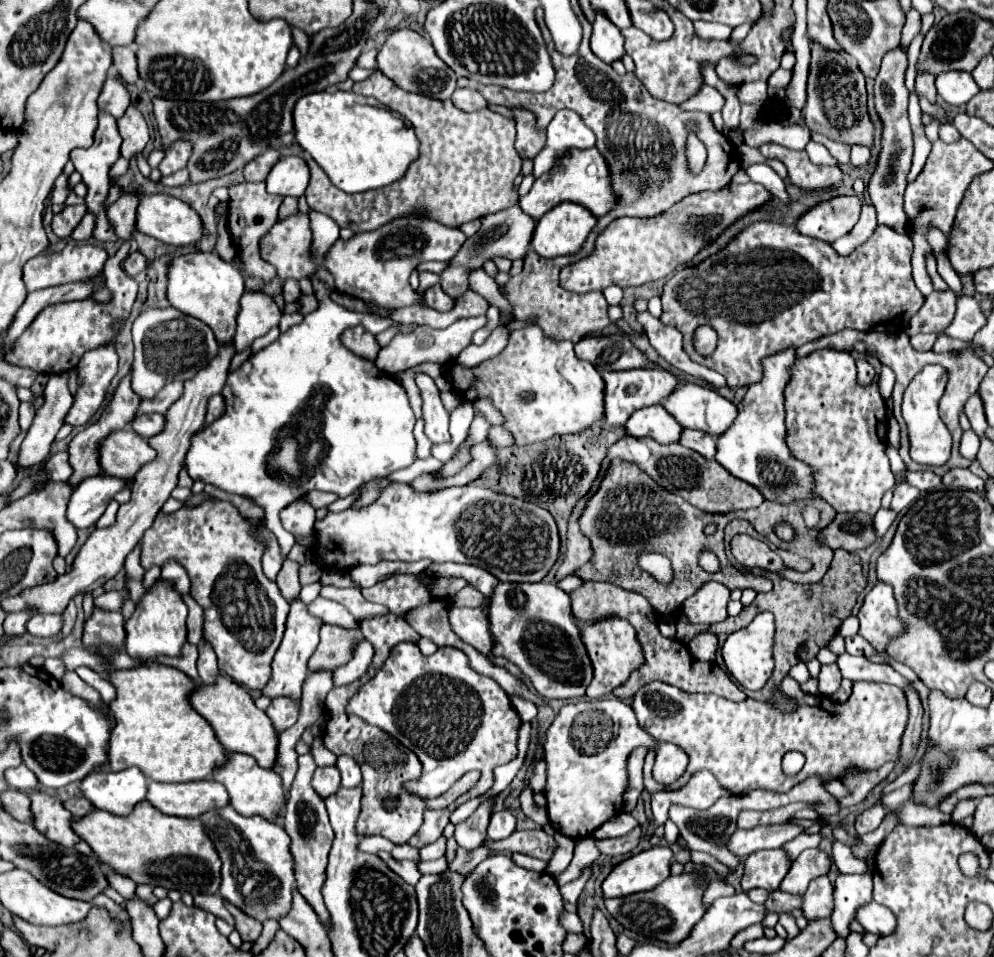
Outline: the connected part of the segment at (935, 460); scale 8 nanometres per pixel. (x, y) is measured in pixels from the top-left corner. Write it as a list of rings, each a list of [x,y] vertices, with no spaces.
[[[926,366],[922,372],[914,376],[910,386],[904,392],[904,402],[902,402],[902,416],[908,424],[910,432],[910,456],[914,462],[920,464],[934,464],[934,466],[944,465],[951,456],[953,445],[952,436],[946,425],[940,419],[938,411],[938,400],[946,388],[948,372],[942,366]]]

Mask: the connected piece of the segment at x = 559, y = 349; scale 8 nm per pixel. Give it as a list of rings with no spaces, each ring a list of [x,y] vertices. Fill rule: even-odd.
[[[526,326],[520,330],[512,330],[508,336],[506,348],[476,368],[462,368],[462,364],[450,362],[446,366],[446,378],[452,390],[468,400],[488,398],[496,410],[504,416],[502,428],[512,432],[516,446],[532,444],[538,440],[548,440],[552,436],[576,434],[594,422],[604,418],[604,380],[598,370],[590,362],[582,362],[574,356],[574,344],[568,340],[550,340],[544,336],[540,326]]]

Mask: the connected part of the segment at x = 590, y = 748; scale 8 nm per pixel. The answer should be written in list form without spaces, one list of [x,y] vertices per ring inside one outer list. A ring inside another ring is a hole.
[[[620,698],[578,700],[566,704],[546,734],[544,758],[548,778],[544,796],[548,800],[548,818],[556,832],[570,838],[586,838],[606,820],[622,812],[622,792],[628,784],[626,760],[638,746],[656,750],[654,780],[668,786],[676,782],[688,766],[688,754],[668,742],[652,742],[652,736],[640,728],[634,710]],[[594,756],[598,760],[594,762]],[[622,776],[622,780],[620,780]]]

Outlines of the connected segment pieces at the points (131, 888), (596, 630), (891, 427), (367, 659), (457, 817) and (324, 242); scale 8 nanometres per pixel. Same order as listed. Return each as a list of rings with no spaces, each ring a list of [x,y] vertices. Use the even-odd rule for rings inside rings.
[[[106,870],[106,878],[110,880],[110,886],[126,900],[132,900],[132,896],[136,894],[136,884],[132,880],[126,880],[126,876],[120,876],[112,870]]]
[[[604,618],[604,620],[596,620],[592,624],[584,624],[580,620],[576,620],[578,628],[580,628],[580,636],[584,640],[584,648],[590,656],[590,662],[594,666],[594,678],[586,690],[588,698],[600,698],[604,694],[610,694],[614,688],[618,688],[620,684],[624,684],[628,680],[628,676],[640,668],[644,664],[644,654],[642,654],[642,646],[638,642],[636,630],[632,628],[632,624],[628,624],[628,620],[624,618]]]
[[[894,416],[888,418],[888,444],[894,448],[900,448],[900,426]]]
[[[358,642],[356,648],[354,648],[352,660],[348,664],[332,670],[334,686],[346,686],[346,684],[352,684],[352,682],[360,680],[366,674],[368,666],[372,662],[372,656],[374,656],[372,646],[368,642]]]
[[[480,796],[480,798],[474,798],[474,800],[468,800],[466,804],[462,804],[462,806],[458,806],[454,812],[452,812],[452,816],[450,816],[450,822],[452,824],[460,824],[460,822],[464,822],[476,808],[478,808],[478,804],[484,800],[484,796]]]
[[[310,210],[310,228],[314,234],[314,242],[312,242],[312,252],[316,262],[320,262],[322,254],[336,242],[338,238],[338,224],[334,220],[330,220],[326,214],[320,214],[316,210]]]

